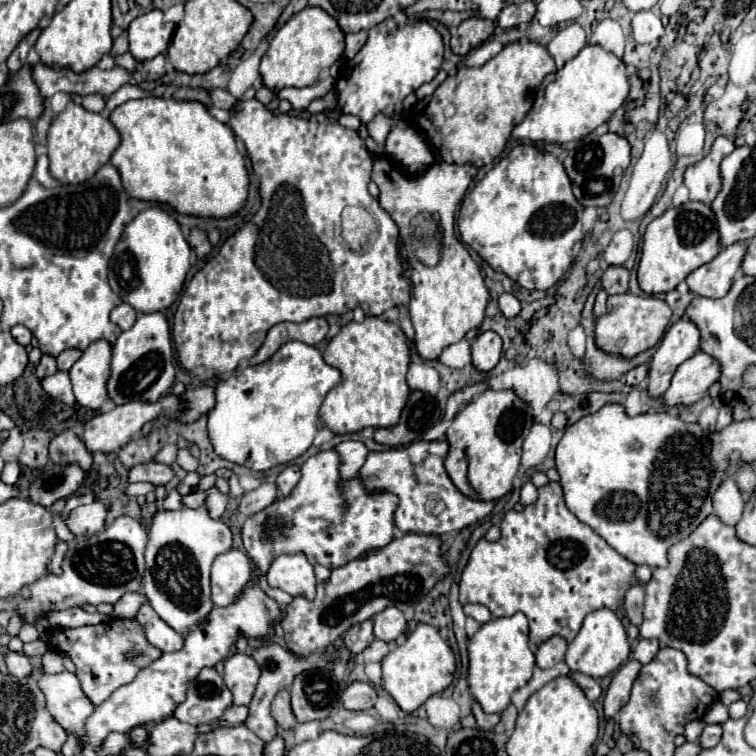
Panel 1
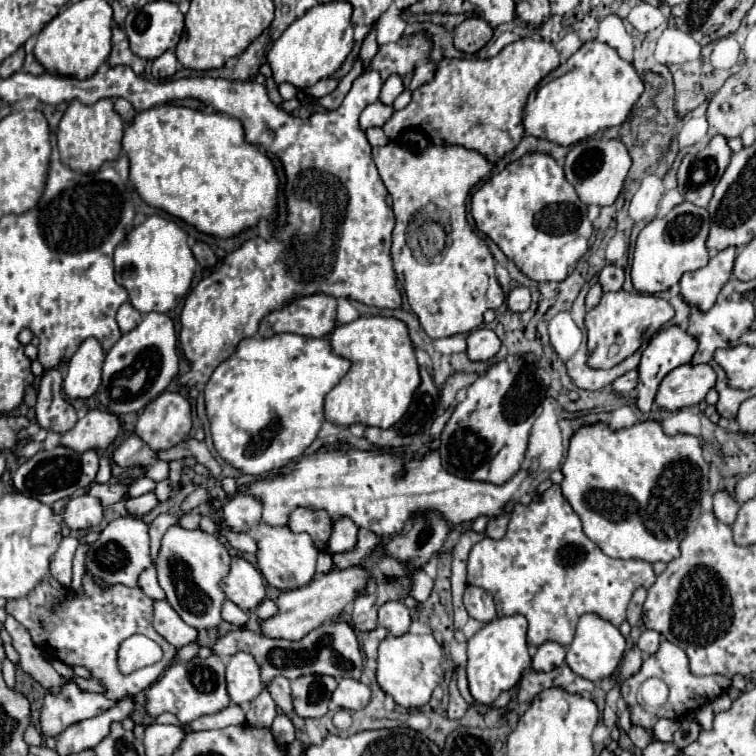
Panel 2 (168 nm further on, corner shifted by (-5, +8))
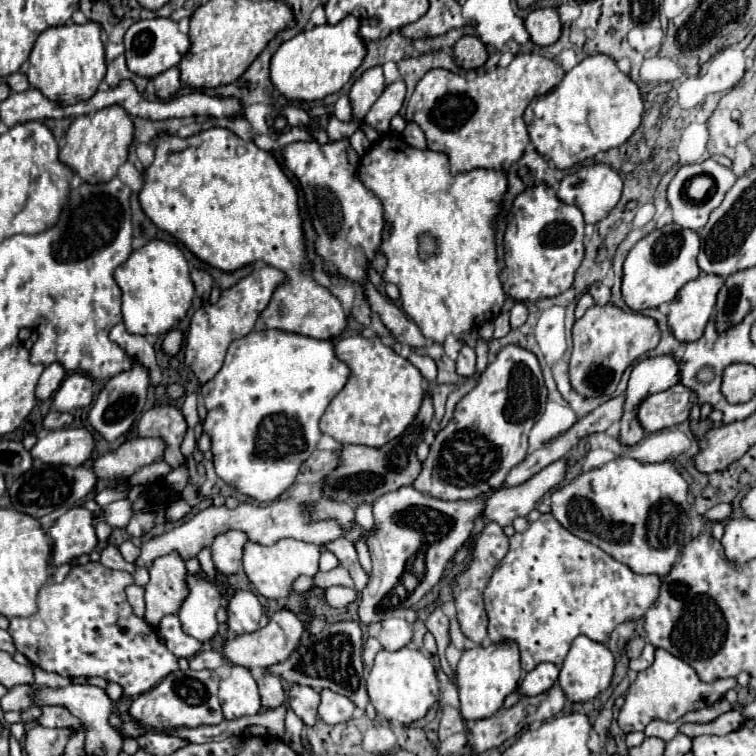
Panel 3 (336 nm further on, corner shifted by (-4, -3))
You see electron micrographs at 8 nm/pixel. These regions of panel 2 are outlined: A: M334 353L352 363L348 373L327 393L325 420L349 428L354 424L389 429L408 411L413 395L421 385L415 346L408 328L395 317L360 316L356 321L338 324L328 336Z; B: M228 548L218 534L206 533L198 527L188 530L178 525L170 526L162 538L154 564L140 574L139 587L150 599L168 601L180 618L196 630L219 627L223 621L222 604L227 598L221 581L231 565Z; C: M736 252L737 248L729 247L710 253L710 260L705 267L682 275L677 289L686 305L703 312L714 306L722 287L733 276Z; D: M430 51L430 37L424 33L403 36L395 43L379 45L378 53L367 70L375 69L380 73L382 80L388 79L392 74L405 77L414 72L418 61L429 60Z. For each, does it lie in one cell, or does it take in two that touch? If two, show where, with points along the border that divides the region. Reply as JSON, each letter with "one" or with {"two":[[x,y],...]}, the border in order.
{"A":"one","B":{"two":[[154,563],[158,584],[165,595],[165,599]]},"C":"one","D":"one"}

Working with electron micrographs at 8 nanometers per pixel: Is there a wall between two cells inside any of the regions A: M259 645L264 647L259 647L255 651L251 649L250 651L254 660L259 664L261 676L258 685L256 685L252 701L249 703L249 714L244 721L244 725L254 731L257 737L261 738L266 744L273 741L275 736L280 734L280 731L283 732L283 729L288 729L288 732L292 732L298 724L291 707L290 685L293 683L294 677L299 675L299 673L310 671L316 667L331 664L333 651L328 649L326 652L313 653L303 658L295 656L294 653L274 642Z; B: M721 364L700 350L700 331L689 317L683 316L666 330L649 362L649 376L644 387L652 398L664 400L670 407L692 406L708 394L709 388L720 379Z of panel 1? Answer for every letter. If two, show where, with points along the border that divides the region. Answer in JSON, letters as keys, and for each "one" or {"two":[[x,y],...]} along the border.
{"A":{"two":[[289,688],[283,688],[272,699],[270,705],[270,715],[276,722],[279,731]]},"B":{"two":[[700,350],[697,350],[687,358],[674,371],[662,396]]}}

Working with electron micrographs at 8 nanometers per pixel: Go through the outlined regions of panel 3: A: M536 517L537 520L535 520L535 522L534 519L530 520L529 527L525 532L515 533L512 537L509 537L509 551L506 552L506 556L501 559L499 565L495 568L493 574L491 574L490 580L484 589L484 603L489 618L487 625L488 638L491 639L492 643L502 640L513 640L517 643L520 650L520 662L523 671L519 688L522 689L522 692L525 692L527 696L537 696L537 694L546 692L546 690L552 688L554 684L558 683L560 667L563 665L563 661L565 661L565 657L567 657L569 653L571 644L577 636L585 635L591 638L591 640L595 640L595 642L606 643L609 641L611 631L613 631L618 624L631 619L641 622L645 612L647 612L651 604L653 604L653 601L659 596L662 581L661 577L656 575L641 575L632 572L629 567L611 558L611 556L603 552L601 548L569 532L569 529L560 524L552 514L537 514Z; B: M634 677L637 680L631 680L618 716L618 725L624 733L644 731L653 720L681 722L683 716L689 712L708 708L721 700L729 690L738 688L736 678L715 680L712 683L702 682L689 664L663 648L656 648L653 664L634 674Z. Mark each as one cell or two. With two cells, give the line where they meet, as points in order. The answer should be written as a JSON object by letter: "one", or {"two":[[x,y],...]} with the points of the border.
{"A":{"two":[[559,667],[551,661],[541,661],[531,669],[523,672]]},"B":"one"}

